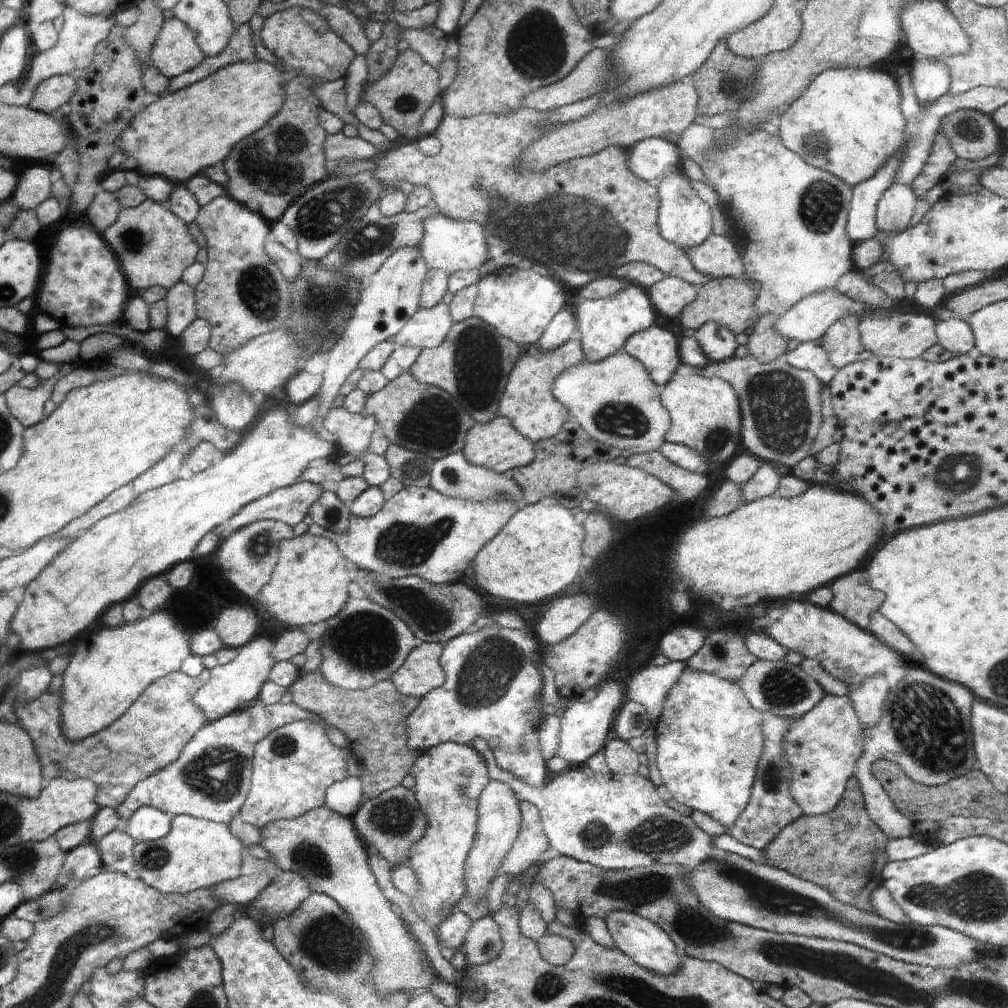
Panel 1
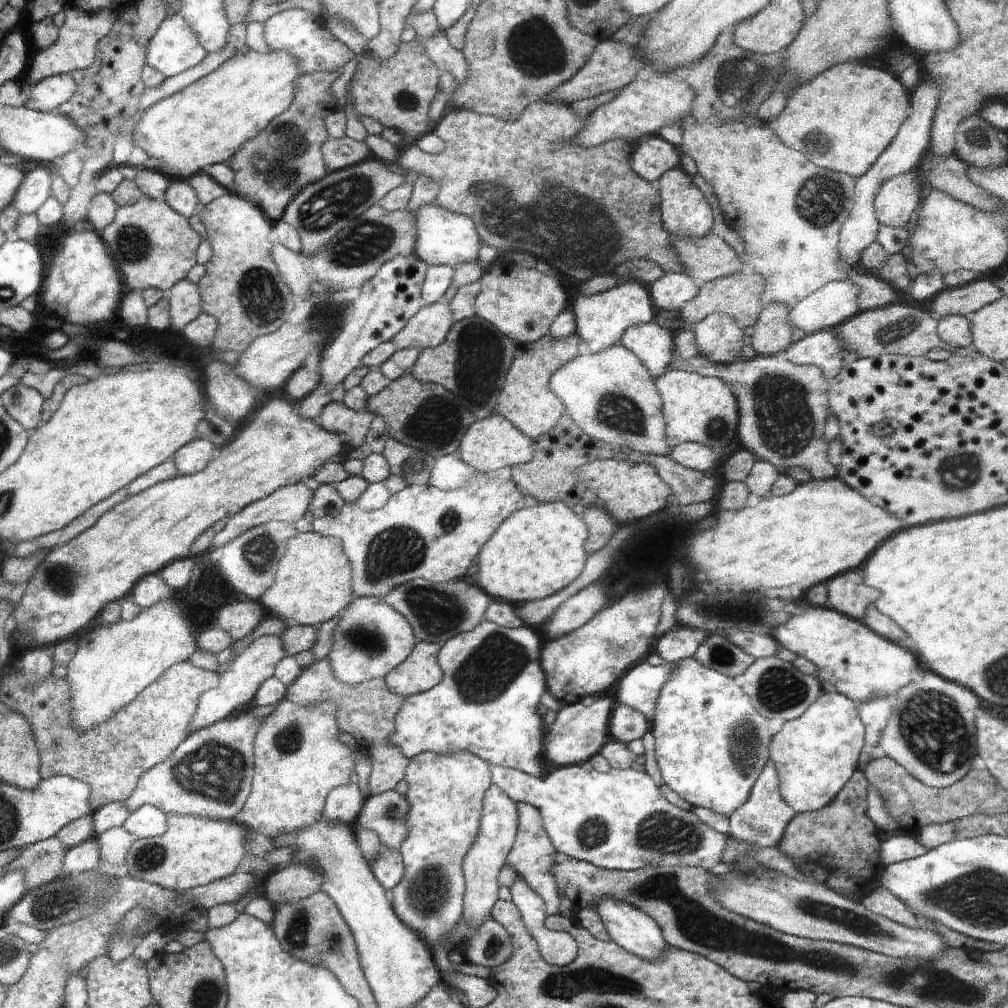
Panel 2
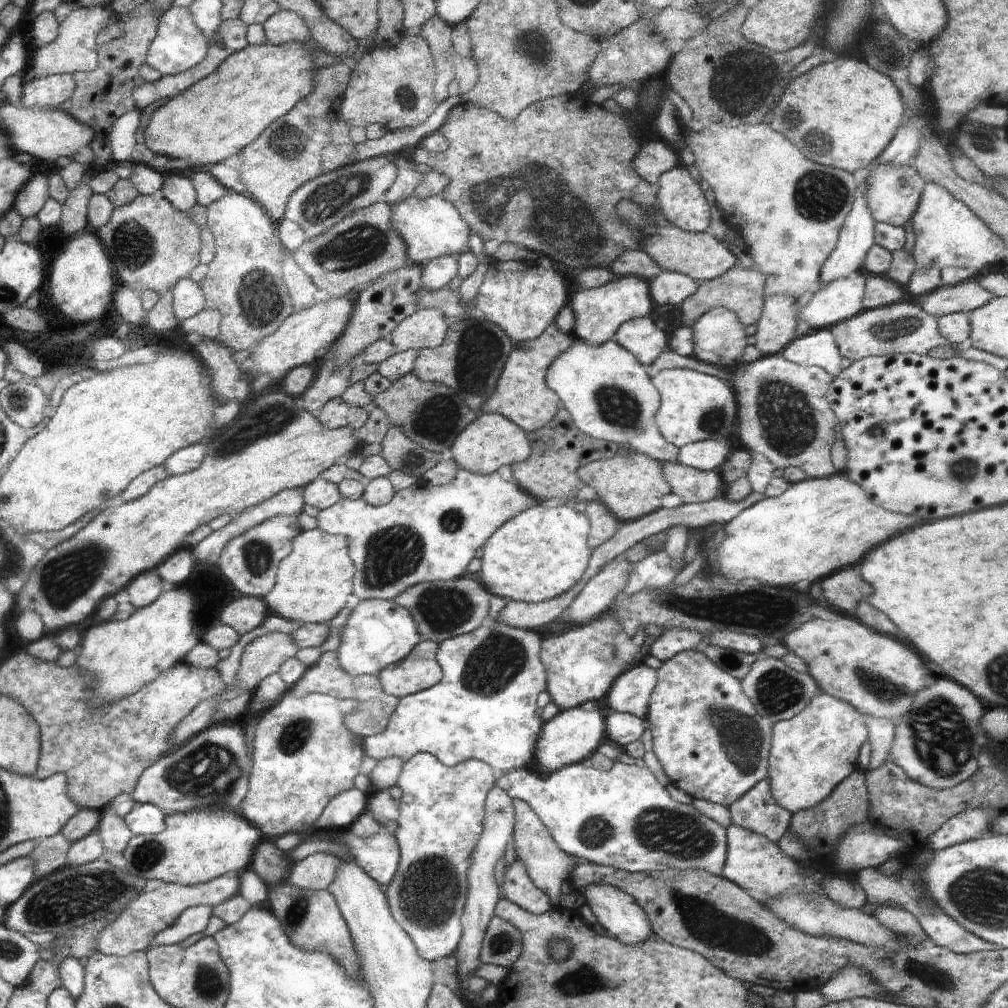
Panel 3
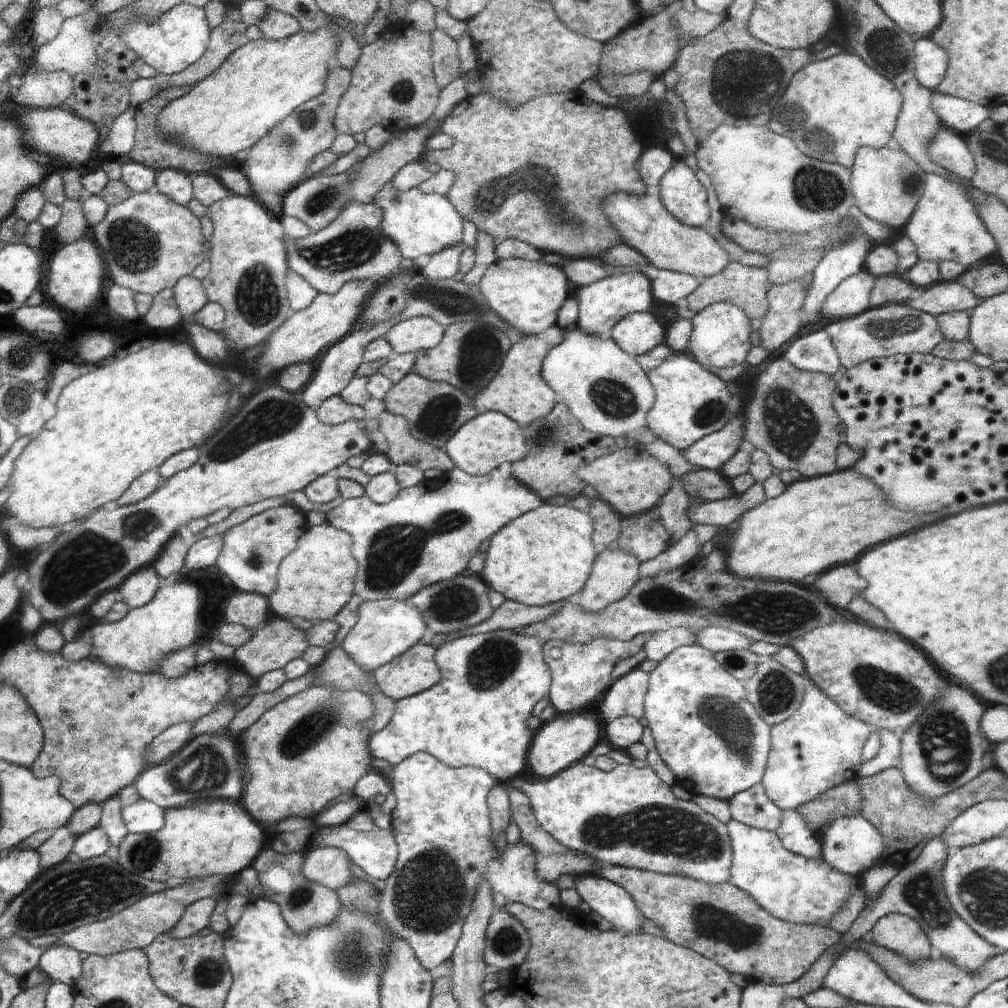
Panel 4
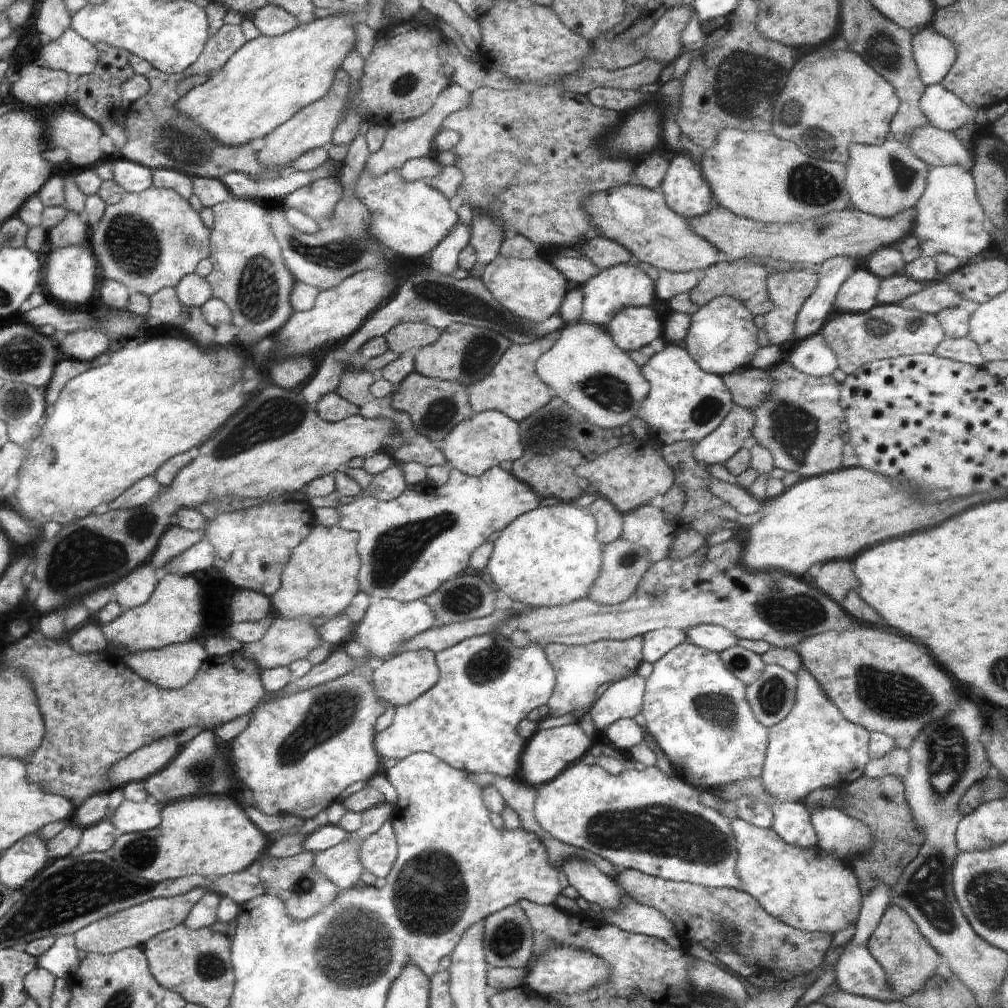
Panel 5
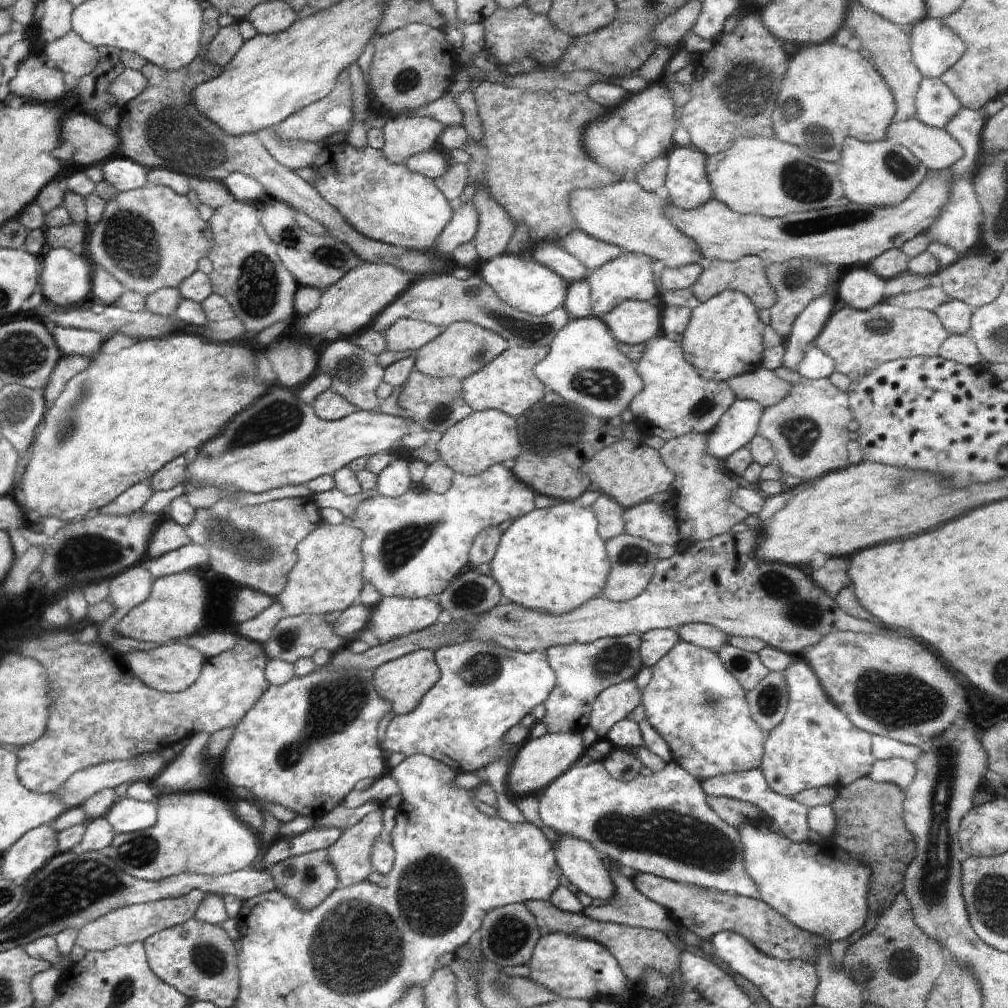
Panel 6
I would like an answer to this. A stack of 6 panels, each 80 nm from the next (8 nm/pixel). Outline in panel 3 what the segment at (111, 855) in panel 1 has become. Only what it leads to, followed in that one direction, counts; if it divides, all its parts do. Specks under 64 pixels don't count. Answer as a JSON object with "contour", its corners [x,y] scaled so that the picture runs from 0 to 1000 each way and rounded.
{"contour":[[[109,800],[99,805],[96,822],[99,824],[105,845],[122,846],[127,834],[133,829],[123,813]]]}

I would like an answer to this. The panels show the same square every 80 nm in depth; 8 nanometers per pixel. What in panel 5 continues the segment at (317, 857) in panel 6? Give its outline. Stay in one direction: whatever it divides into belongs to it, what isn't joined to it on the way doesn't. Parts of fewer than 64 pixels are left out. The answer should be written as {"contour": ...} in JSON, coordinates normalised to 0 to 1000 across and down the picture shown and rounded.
{"contour":[[[299,844],[287,851],[273,851],[262,847],[261,851],[256,857],[256,869],[262,877],[263,888],[276,889],[284,898],[284,905],[287,905],[292,913],[308,913],[308,909],[317,907],[335,891],[337,883],[334,879],[312,861],[313,846]]]}

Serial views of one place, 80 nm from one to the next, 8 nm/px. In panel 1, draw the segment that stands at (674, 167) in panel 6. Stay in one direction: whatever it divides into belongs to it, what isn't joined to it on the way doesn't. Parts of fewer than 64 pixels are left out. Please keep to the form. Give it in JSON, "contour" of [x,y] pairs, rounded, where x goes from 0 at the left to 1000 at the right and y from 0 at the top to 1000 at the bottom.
{"contour":[[[666,171],[652,185],[654,205],[652,221],[657,236],[669,241],[677,248],[696,242],[706,230],[706,211],[704,205],[692,195],[685,184],[685,178],[678,172]]]}

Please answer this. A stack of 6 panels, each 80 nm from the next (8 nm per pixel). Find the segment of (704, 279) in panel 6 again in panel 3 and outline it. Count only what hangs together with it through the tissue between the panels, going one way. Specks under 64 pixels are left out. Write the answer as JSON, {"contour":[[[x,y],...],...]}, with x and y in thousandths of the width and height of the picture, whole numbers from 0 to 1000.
{"contour":[[[734,261],[726,264],[723,269],[701,279],[695,279],[688,292],[686,292],[676,302],[676,308],[681,315],[686,315],[689,319],[699,311],[710,305],[723,306],[732,313],[738,323],[748,321],[756,313],[757,302],[759,299],[760,275],[752,268],[736,267]]]}

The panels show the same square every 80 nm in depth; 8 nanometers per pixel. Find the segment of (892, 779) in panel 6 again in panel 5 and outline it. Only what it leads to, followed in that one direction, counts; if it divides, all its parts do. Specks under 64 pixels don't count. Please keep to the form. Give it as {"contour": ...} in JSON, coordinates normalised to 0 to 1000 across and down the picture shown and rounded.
{"contour":[[[893,739],[889,742],[881,744],[879,750],[871,753],[865,753],[859,758],[857,769],[861,773],[875,772],[879,768],[887,768],[893,770],[897,774],[897,770],[903,764],[903,754],[901,752],[900,744]]]}

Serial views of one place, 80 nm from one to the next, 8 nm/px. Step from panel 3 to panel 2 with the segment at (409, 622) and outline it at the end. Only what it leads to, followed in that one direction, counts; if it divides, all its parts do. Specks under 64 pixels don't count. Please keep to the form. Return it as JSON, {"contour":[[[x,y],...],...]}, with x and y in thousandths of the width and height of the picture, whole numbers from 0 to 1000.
{"contour":[[[352,592],[351,597],[343,602],[335,611],[336,615],[330,625],[330,640],[326,645],[326,656],[331,671],[340,678],[348,680],[361,678],[362,675],[380,673],[391,662],[401,658],[413,643],[415,633],[410,626],[410,620],[399,608],[390,604],[379,592]]]}

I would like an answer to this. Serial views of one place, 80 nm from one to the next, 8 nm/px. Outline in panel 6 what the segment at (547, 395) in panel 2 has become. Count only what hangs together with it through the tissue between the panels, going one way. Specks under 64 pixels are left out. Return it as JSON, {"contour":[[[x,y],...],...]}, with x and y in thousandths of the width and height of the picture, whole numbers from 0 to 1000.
{"contour":[[[508,341],[493,356],[476,369],[459,377],[461,397],[470,408],[495,407],[507,414],[515,414],[532,404],[543,392],[544,386],[530,372],[528,365],[545,351],[545,343],[518,344]]]}

